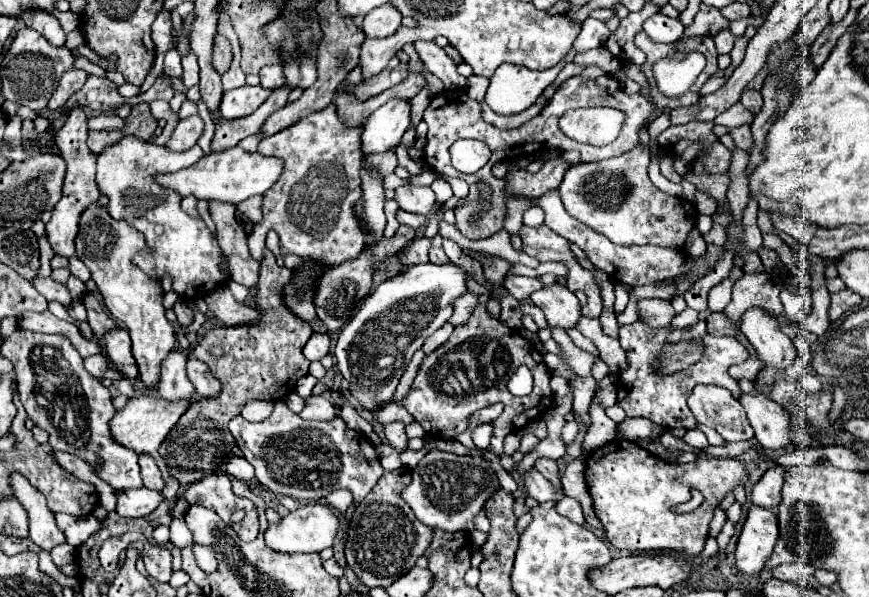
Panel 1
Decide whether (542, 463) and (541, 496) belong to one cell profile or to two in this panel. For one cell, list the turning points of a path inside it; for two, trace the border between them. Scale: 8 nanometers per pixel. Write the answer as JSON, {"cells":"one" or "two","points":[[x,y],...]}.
{"cells":"two","points":[[534,467],[537,467],[537,470],[552,483],[556,491],[563,492]]}

